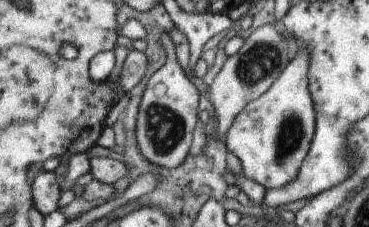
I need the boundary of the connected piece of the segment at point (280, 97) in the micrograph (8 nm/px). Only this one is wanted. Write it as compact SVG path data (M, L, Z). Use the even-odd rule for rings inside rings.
M302 45L286 64L275 82L258 98L251 100L231 122L224 142L243 170L242 176L264 189L282 189L299 174L314 132L313 100L307 86L309 48Z

